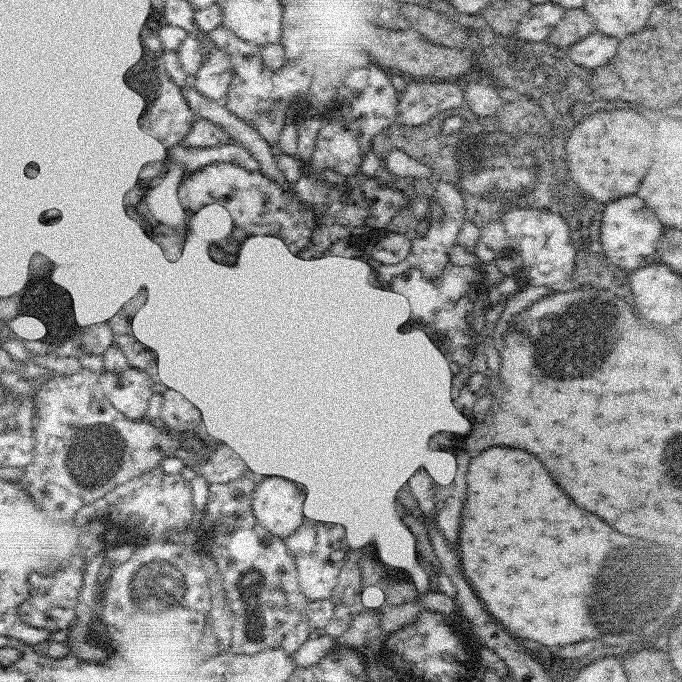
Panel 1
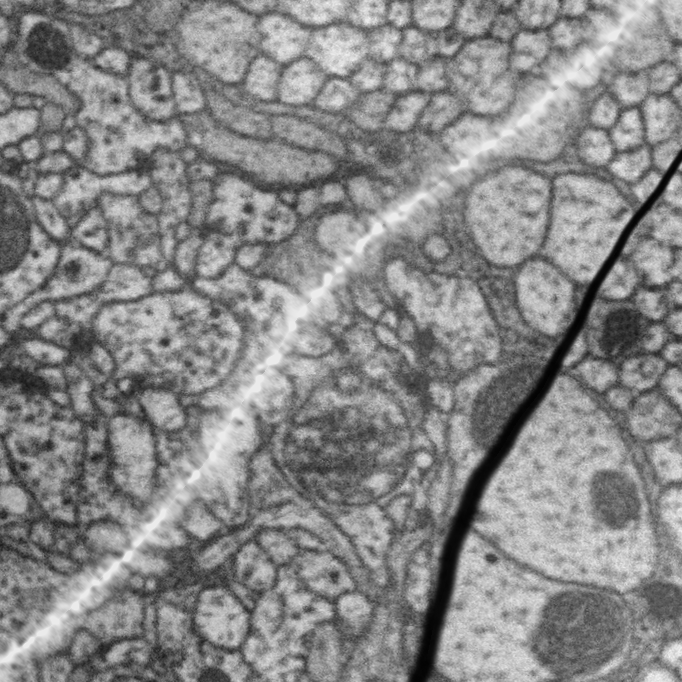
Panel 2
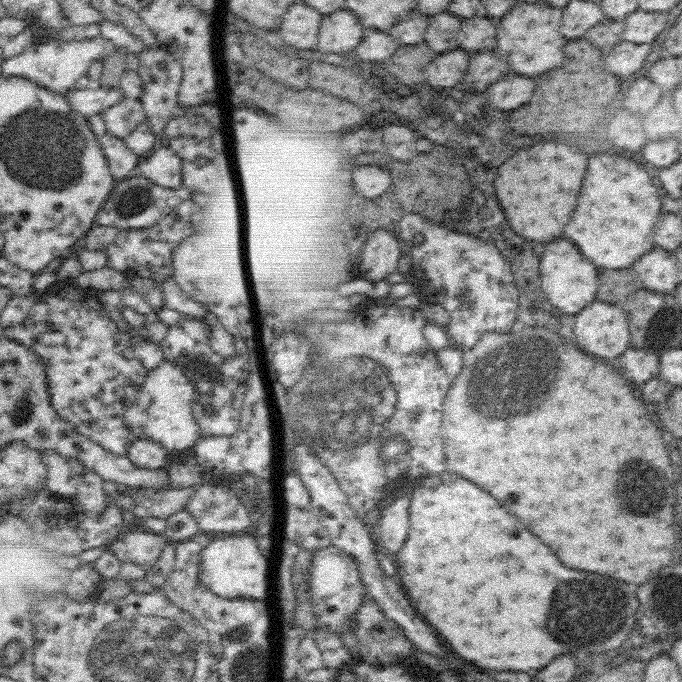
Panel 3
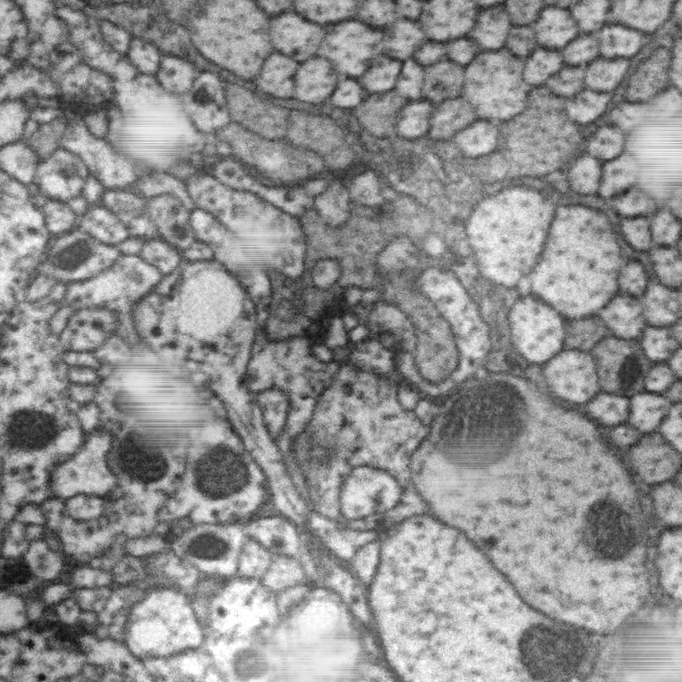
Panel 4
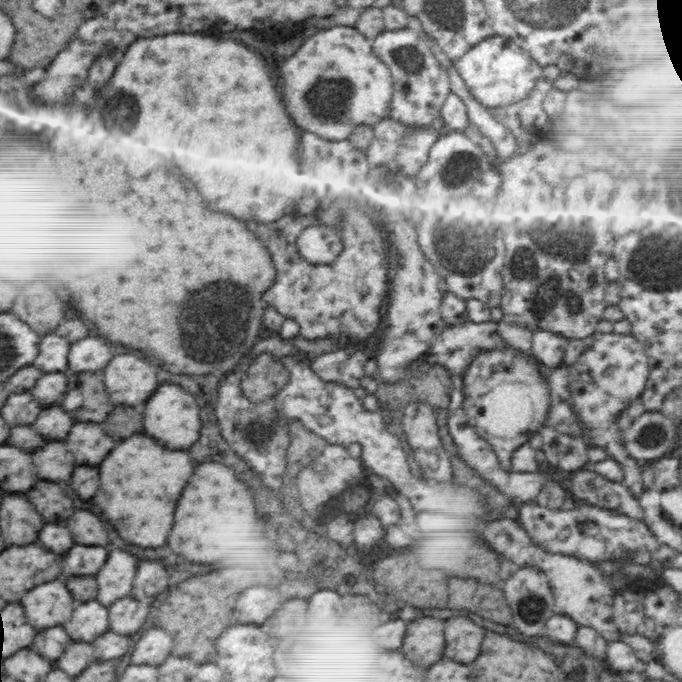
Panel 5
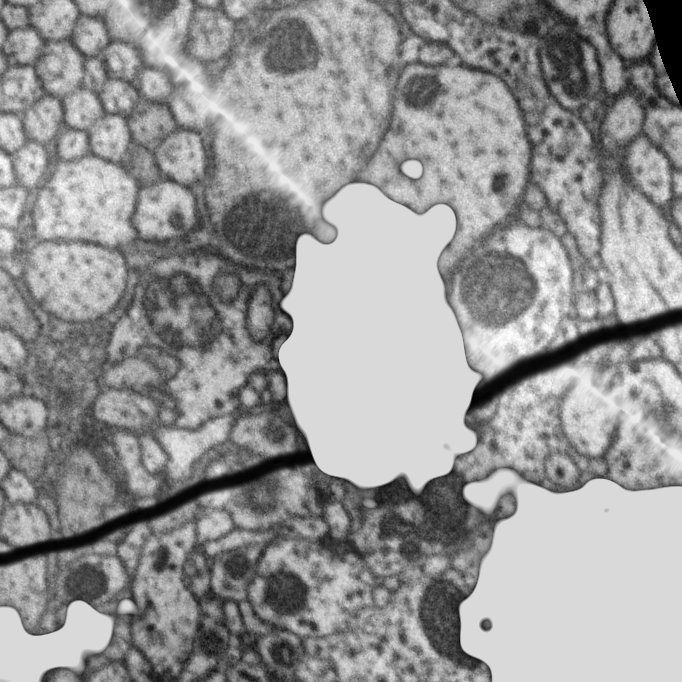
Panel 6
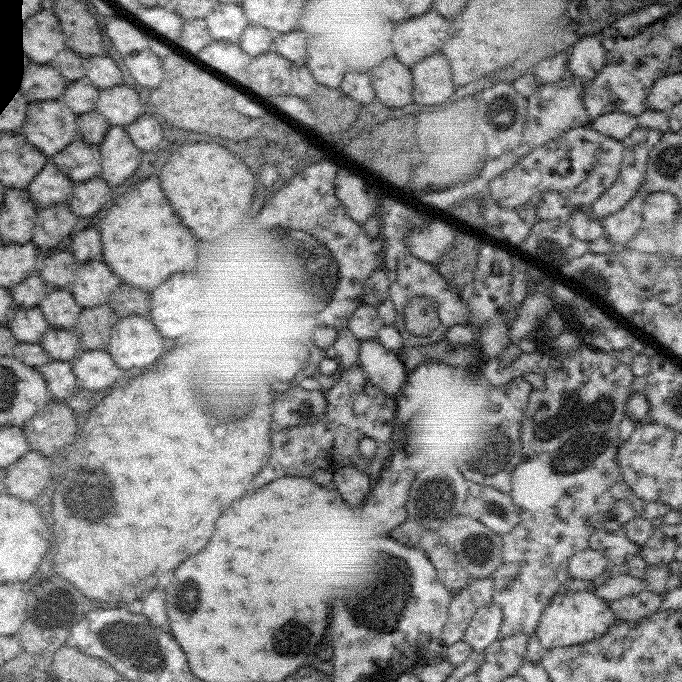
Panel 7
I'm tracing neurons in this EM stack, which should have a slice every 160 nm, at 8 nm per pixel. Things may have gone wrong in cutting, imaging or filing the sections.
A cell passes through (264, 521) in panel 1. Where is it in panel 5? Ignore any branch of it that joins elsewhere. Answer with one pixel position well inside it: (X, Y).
(497, 72)

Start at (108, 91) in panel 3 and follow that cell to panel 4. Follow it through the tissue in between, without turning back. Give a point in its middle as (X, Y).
(17, 160)

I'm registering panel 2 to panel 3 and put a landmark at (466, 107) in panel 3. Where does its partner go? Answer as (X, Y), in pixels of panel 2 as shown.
(425, 148)

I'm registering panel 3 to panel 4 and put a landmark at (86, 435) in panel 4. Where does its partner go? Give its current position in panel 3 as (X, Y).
(143, 379)

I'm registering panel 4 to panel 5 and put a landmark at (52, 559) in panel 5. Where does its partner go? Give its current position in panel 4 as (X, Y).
(674, 209)

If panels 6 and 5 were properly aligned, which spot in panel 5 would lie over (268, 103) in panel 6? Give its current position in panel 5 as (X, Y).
(121, 271)

